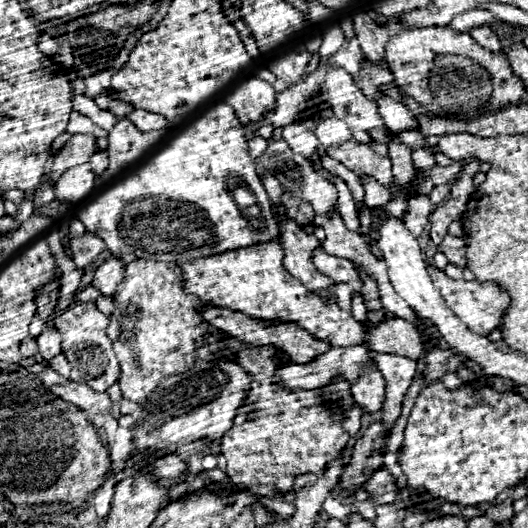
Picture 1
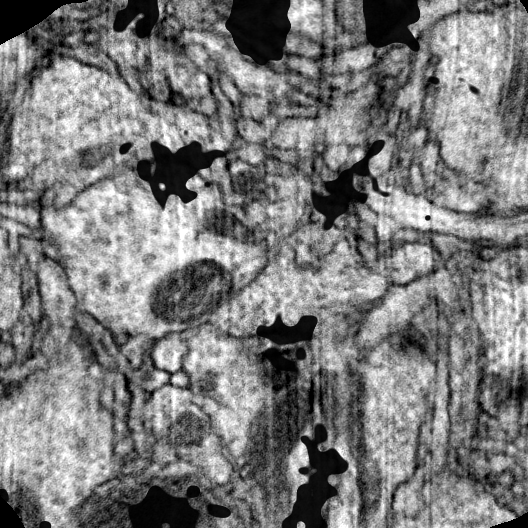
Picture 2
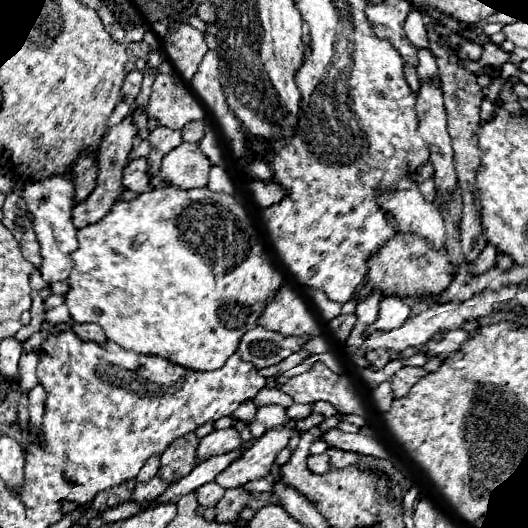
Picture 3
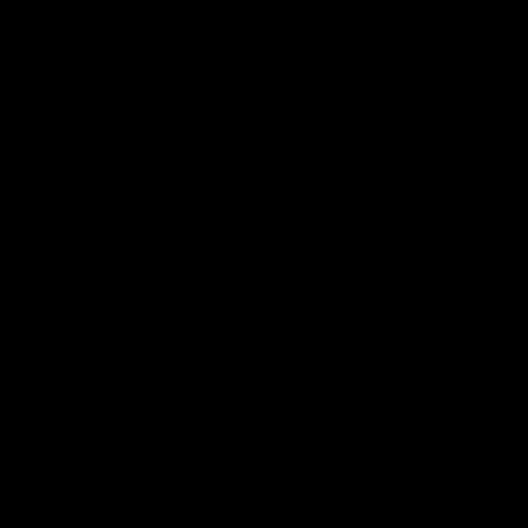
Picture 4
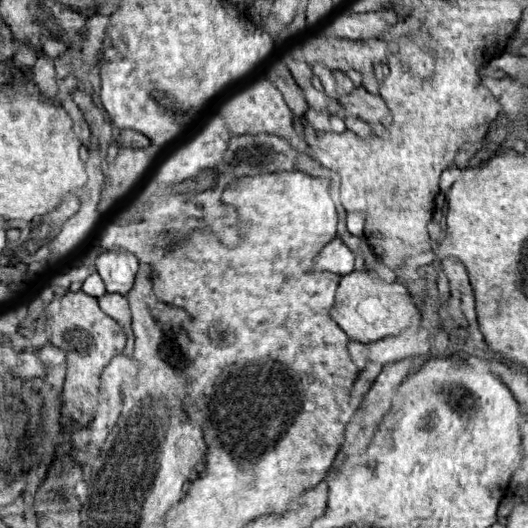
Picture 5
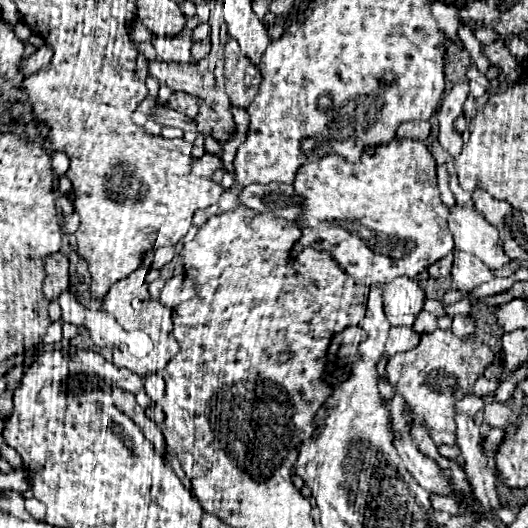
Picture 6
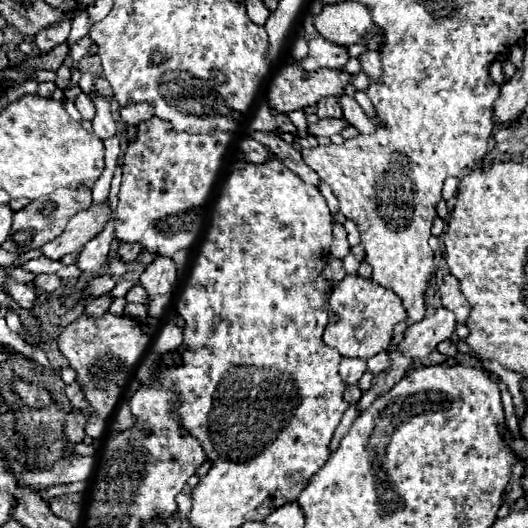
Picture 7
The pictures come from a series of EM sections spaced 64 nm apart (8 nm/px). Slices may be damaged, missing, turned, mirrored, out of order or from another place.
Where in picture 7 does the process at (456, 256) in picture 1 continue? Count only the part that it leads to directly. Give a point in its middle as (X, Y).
(453, 300)

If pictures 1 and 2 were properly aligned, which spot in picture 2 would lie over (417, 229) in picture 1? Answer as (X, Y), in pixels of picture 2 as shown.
(385, 160)

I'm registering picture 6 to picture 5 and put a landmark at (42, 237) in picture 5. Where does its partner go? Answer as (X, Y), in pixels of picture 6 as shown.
(511, 229)

